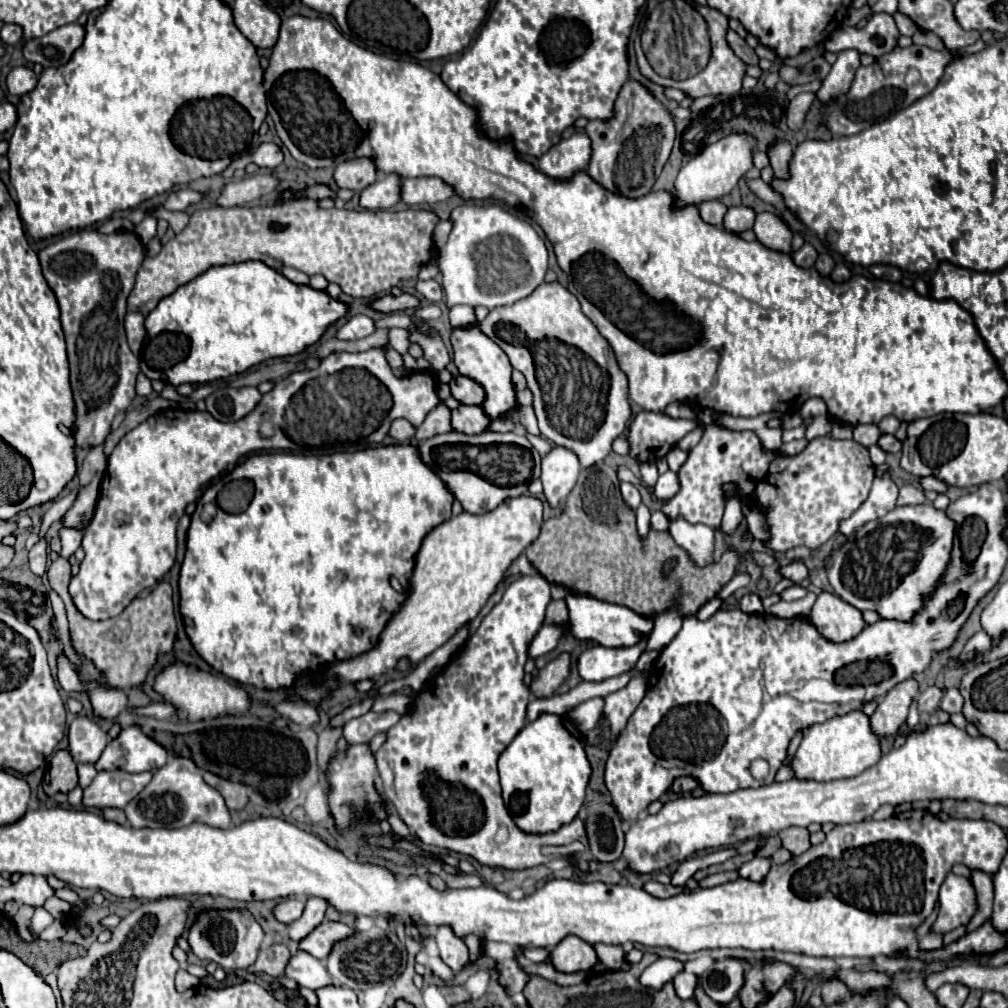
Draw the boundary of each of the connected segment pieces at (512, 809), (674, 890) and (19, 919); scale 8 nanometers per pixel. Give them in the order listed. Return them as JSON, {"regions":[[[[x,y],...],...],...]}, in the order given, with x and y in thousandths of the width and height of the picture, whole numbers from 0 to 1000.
{"regions":[[[[538,708],[530,716],[522,718],[508,738],[496,748],[494,752],[494,764],[496,764],[496,778],[498,778],[498,792],[500,798],[512,815],[512,819],[526,827],[540,827],[540,825],[552,825],[556,819],[565,817],[573,804],[579,798],[581,792],[581,780],[587,770],[587,760],[581,752],[577,734],[571,730],[571,726],[565,724],[565,716],[562,710],[554,708]]],[[[645,873],[645,875],[639,877],[639,883],[641,883],[643,887],[651,889],[651,891],[665,891],[665,889],[671,889],[671,887],[675,887],[675,885],[681,885],[681,879],[667,879],[667,877],[659,879],[659,877],[651,875],[651,873]]],[[[20,899],[20,903],[18,903],[18,907],[14,909],[14,915],[20,919],[20,921],[26,921],[26,923],[30,923],[36,931],[40,931],[36,925],[34,925],[34,921],[32,921],[32,907],[34,907],[34,903],[32,901],[26,901],[26,899]]]]}

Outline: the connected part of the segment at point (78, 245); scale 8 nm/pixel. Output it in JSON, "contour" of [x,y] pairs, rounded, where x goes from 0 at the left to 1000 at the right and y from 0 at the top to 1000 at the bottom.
{"contour":[[[73,228],[62,232],[52,242],[44,244],[38,250],[42,272],[52,286],[52,290],[58,296],[60,302],[60,317],[65,331],[65,343],[67,343],[67,355],[69,355],[69,381],[73,389],[75,399],[75,442],[97,442],[103,438],[103,435],[109,429],[109,421],[115,415],[115,411],[125,409],[133,395],[133,379],[139,369],[139,359],[131,351],[127,339],[125,339],[125,327],[123,327],[123,315],[127,312],[125,300],[133,286],[137,266],[143,260],[143,244],[139,236],[133,230],[115,230],[115,232],[99,232],[95,228]]]}

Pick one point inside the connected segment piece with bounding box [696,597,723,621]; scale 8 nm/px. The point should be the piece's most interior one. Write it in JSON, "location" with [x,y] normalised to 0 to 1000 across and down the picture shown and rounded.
{"location":[704,603]}

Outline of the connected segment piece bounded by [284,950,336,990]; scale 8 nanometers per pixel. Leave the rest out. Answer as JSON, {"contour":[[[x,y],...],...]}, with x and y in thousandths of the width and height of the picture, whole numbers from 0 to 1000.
{"contour":[[[296,942],[292,948],[288,948],[282,966],[284,966],[284,970],[292,972],[296,978],[302,978],[308,982],[333,976],[329,972],[329,968],[323,964],[321,954],[313,952],[312,948],[308,948],[306,944],[300,944],[300,942]]]}

